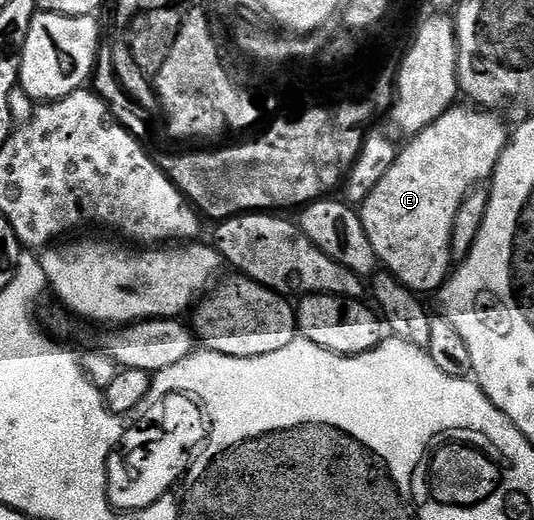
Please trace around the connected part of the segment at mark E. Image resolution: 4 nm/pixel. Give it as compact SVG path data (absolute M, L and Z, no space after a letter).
M455 107L448 110L423 133L409 138L405 142L406 146L401 146L392 167L388 167L388 175L384 175L380 183L376 183L372 195L368 195L368 199L360 206L364 231L385 272L419 295L430 292L433 294L446 284L446 279L452 272L450 240L456 211L460 211L460 203L464 203L471 189L479 188L494 176L496 163L508 144L508 129L506 133L502 126L505 124L495 114L477 107L466 108L470 109Z

